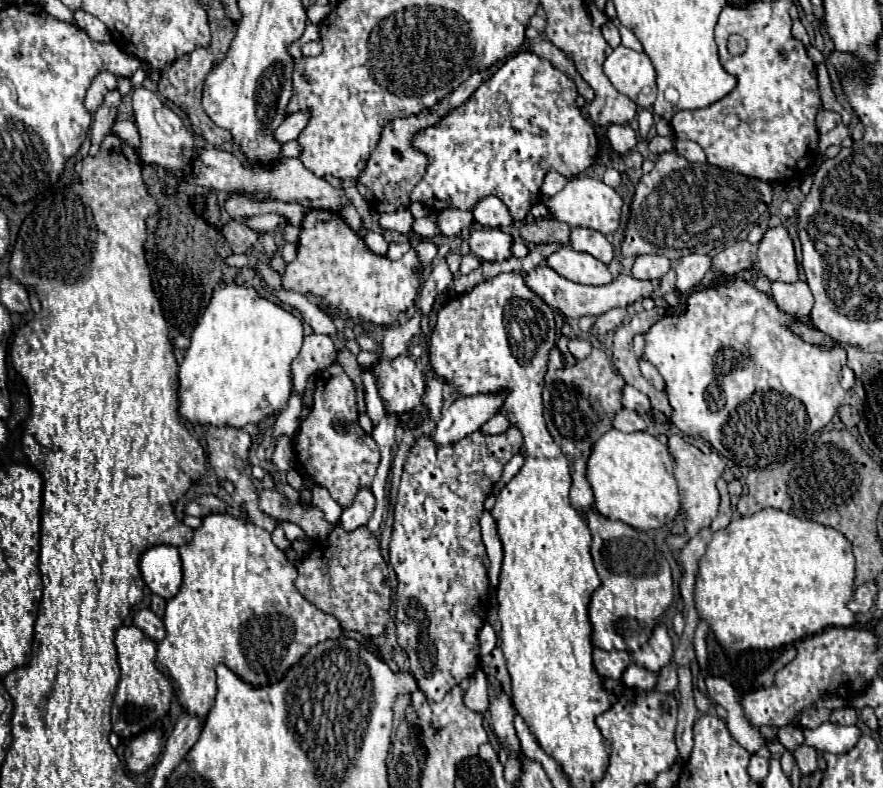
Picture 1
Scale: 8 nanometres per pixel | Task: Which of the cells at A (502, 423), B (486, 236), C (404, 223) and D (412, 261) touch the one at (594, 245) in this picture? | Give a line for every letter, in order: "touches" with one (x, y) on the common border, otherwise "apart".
A: apart
B: apart
C: apart
D: apart

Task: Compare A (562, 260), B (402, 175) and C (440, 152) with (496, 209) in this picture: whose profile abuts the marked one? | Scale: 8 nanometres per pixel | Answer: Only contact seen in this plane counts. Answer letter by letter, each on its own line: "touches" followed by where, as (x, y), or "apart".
A: apart
B: apart
C: touches (500, 200)

